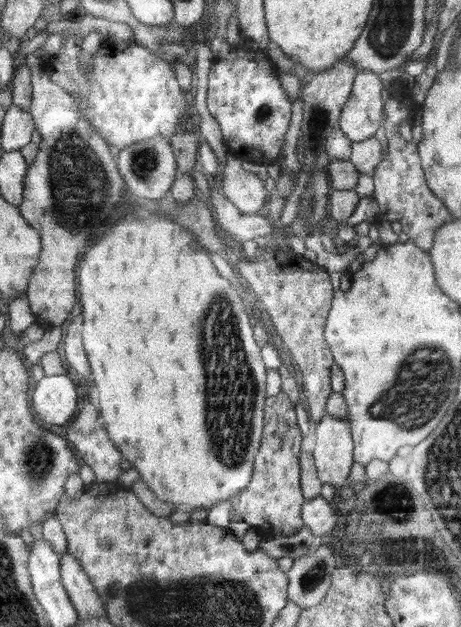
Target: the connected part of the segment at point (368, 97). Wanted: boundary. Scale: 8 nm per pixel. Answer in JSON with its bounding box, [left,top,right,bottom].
[338,71,382,143]

